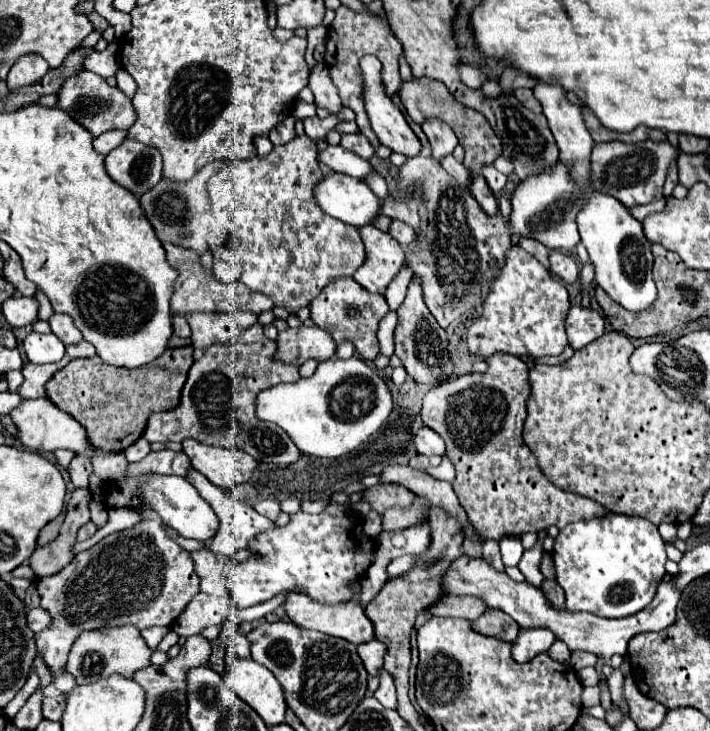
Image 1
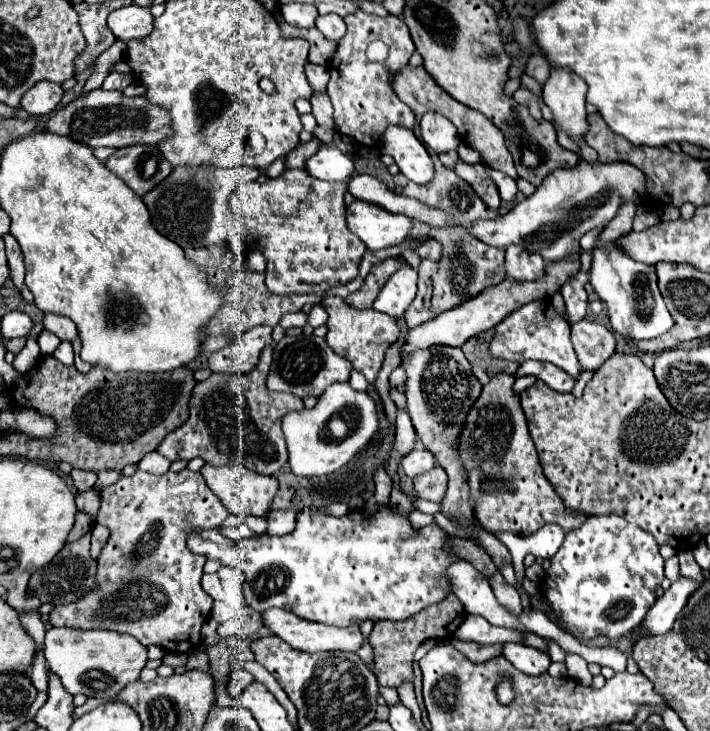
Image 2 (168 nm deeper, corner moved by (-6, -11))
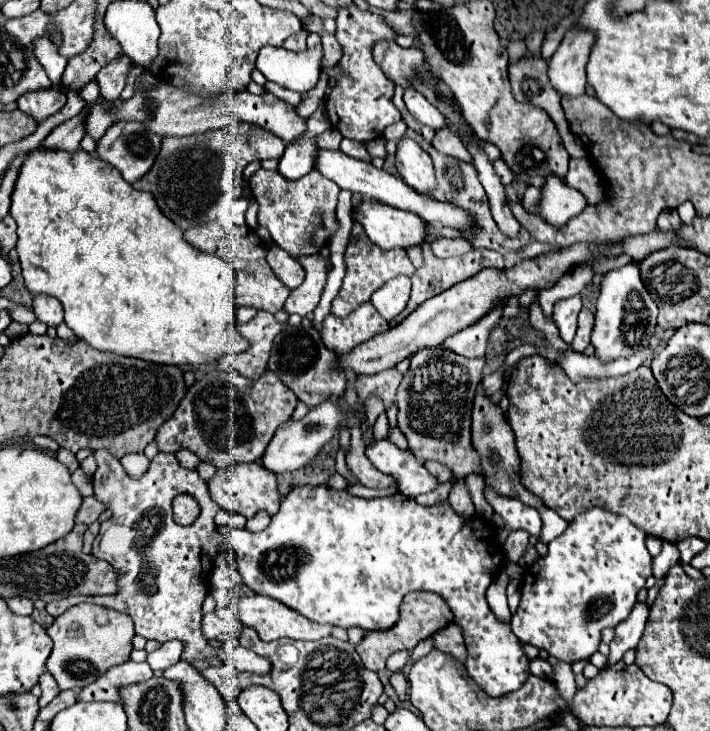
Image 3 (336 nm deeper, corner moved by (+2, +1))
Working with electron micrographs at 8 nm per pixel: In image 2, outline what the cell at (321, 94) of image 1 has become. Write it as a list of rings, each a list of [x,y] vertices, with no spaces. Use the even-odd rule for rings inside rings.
[[[306,62],[304,70],[306,70],[306,78],[308,78],[310,86],[312,86],[316,92],[326,90],[330,76],[328,76],[328,70],[326,70],[324,66],[316,66],[316,64],[312,64],[312,62]]]

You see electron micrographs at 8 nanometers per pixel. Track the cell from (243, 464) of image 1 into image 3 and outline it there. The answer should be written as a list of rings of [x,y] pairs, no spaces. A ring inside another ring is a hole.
[[[258,462],[230,464],[226,468],[218,468],[216,474],[210,480],[206,480],[206,484],[208,484],[212,500],[230,514],[238,512],[238,514],[244,514],[246,518],[252,518],[258,510],[266,510],[268,514],[274,516],[280,508],[282,498],[276,490],[276,474],[272,474],[264,466],[260,468]]]

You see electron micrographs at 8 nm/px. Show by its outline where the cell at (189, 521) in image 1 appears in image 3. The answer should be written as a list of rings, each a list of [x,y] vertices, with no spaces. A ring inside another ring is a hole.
[[[300,486],[284,496],[270,526],[260,534],[246,528],[220,528],[212,534],[212,542],[214,546],[228,548],[236,554],[242,582],[252,592],[270,596],[318,624],[384,630],[398,620],[398,608],[408,592],[432,590],[448,602],[454,622],[462,626],[468,648],[466,670],[488,696],[504,696],[518,690],[530,674],[528,658],[520,648],[520,640],[512,634],[510,624],[500,622],[492,614],[486,602],[486,590],[504,560],[502,546],[498,552],[488,522],[482,522],[480,518],[464,520],[448,502],[420,506],[414,498],[408,498],[402,492],[382,498],[356,498],[346,490],[338,492],[326,486]]]

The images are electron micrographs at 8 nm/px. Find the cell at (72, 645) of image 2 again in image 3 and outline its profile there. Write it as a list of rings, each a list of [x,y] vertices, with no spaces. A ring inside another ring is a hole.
[[[72,606],[62,616],[54,618],[46,632],[54,642],[54,648],[46,660],[46,670],[56,678],[60,690],[88,686],[100,676],[104,676],[108,668],[128,662],[132,654],[134,626],[130,616],[104,606]]]

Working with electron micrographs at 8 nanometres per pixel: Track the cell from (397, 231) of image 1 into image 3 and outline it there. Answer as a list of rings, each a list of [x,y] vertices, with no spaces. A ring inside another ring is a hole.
[[[436,238],[432,240],[432,252],[438,256],[438,258],[448,258],[448,256],[460,256],[464,252],[468,252],[472,248],[470,242],[466,242],[464,238]]]

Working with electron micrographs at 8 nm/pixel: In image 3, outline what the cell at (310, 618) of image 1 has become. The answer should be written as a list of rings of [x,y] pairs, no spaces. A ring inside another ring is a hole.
[[[252,594],[246,598],[238,600],[238,618],[242,620],[244,626],[252,626],[258,636],[266,642],[270,640],[278,640],[278,638],[294,638],[294,640],[320,640],[324,636],[330,636],[332,630],[336,626],[332,624],[316,624],[308,618],[304,618],[298,612],[292,612],[292,608],[280,604],[278,600],[272,600],[268,596],[260,596],[260,594]]]

